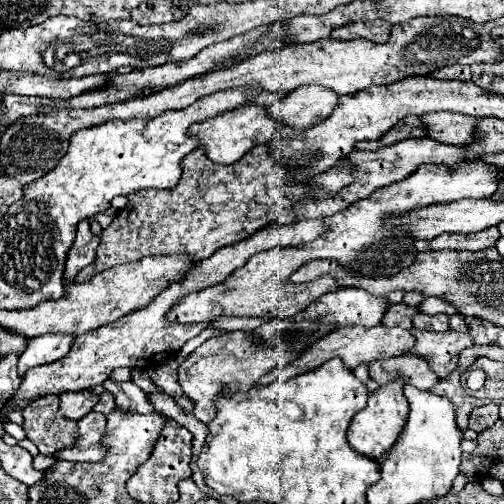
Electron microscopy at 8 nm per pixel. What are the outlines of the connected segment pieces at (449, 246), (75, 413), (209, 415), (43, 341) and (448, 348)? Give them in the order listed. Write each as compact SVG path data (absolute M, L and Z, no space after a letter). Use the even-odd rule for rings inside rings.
M485 228L475 234L441 234L429 242L433 250L485 250L495 246L499 238L499 228Z
M77 390L59 394L59 400L61 400L59 412L63 416L69 416L71 420L79 420L81 416L93 410L93 406L99 402L99 396L93 390Z
M227 332L219 338L211 338L195 348L177 368L177 380L181 384L183 396L193 400L193 414L201 422L211 422L217 414L215 398L221 396L227 388L231 392L247 392L259 376L271 372L277 366L285 366L289 360L295 360L293 352L275 352L275 348L263 348L249 332Z
M45 334L27 342L27 350L19 356L19 376L39 364L55 362L71 350L75 334Z
M411 328L411 332L415 338L415 346L409 350L409 354L425 358L431 370L437 374L437 378L449 376L449 372L457 366L457 352L473 346L473 340L469 340L469 332L457 334L449 330L439 334L417 328Z

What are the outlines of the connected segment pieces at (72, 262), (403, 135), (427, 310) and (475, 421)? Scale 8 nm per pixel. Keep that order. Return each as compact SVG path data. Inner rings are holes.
M81 222L77 226L77 238L65 262L65 274L63 274L65 280L75 280L79 270L83 270L87 264L95 260L95 250L99 246L99 240L101 238L89 230L89 222Z
M405 118L401 124L395 124L387 134L381 136L383 146L391 146L395 142L407 140L407 138L423 138L425 136L425 126L419 122L419 118Z
M423 298L421 300L421 304L417 306L417 310L419 312L423 312L423 314L429 314L429 316L435 316L435 314L447 314L447 316L451 316L451 314L455 314L455 310L451 308L451 304L445 304L445 300L441 300L441 298Z
M487 404L481 408L475 408L469 418L469 428L475 432L483 432L491 428L499 420L499 406L497 404Z

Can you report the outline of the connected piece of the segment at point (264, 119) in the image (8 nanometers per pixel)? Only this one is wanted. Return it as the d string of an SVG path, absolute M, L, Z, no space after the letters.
M241 106L235 110L229 110L221 116L215 116L213 120L205 120L201 124L193 124L189 128L189 136L197 138L201 148L205 150L205 156L215 162L215 164L235 164L237 160L241 160L241 156L245 156L251 148L259 146L259 144L267 144L275 132L279 130L279 126L273 122L273 118L269 118L267 110L263 106Z

